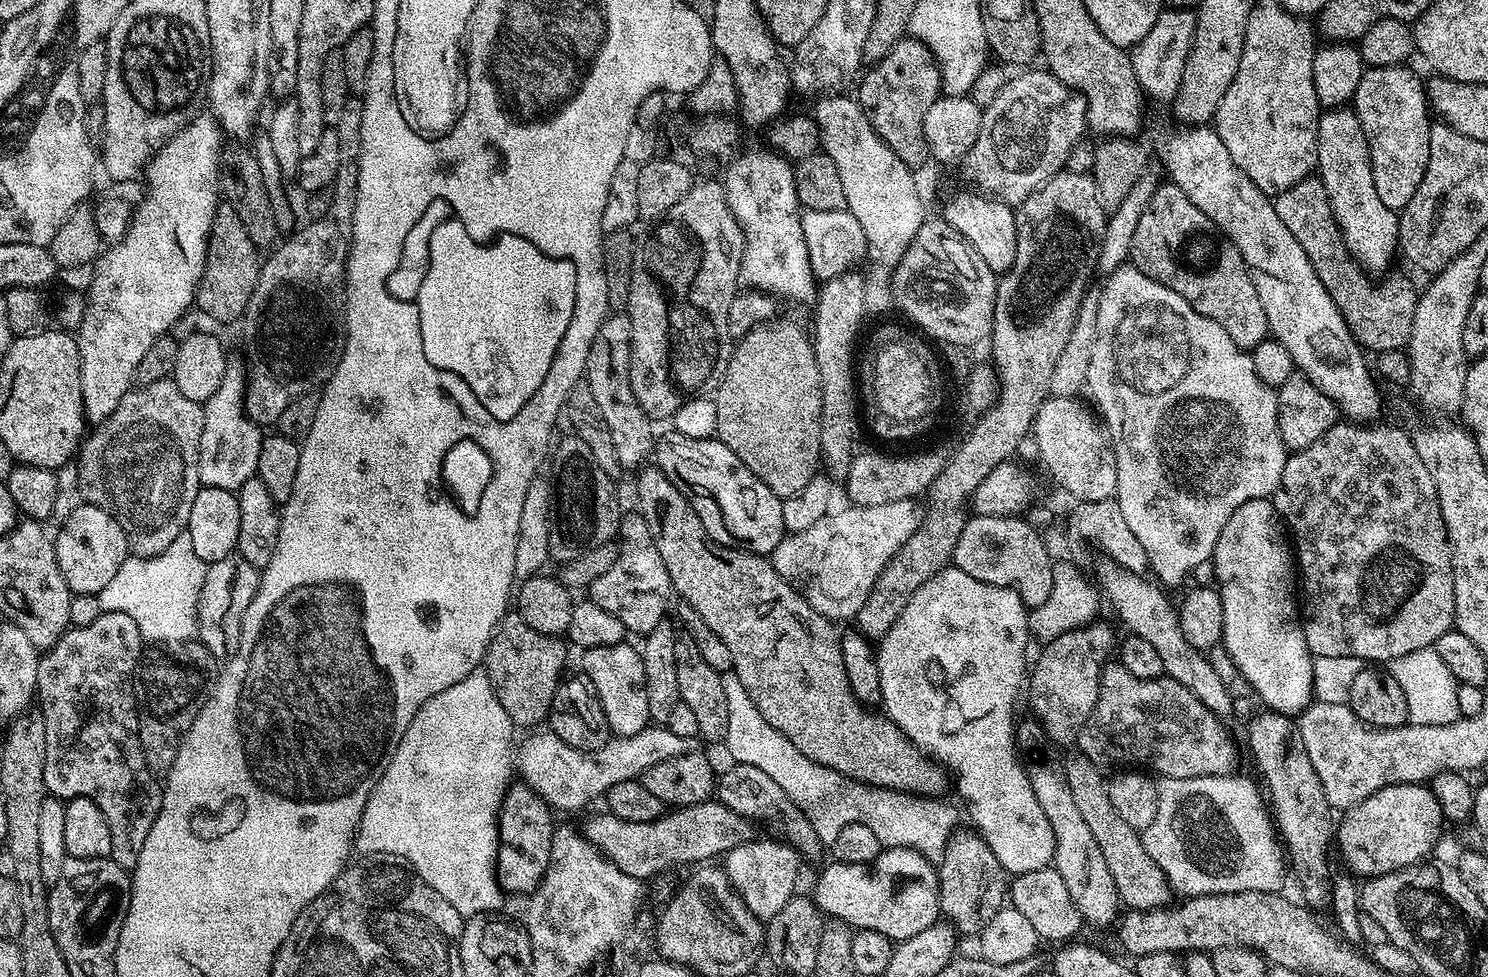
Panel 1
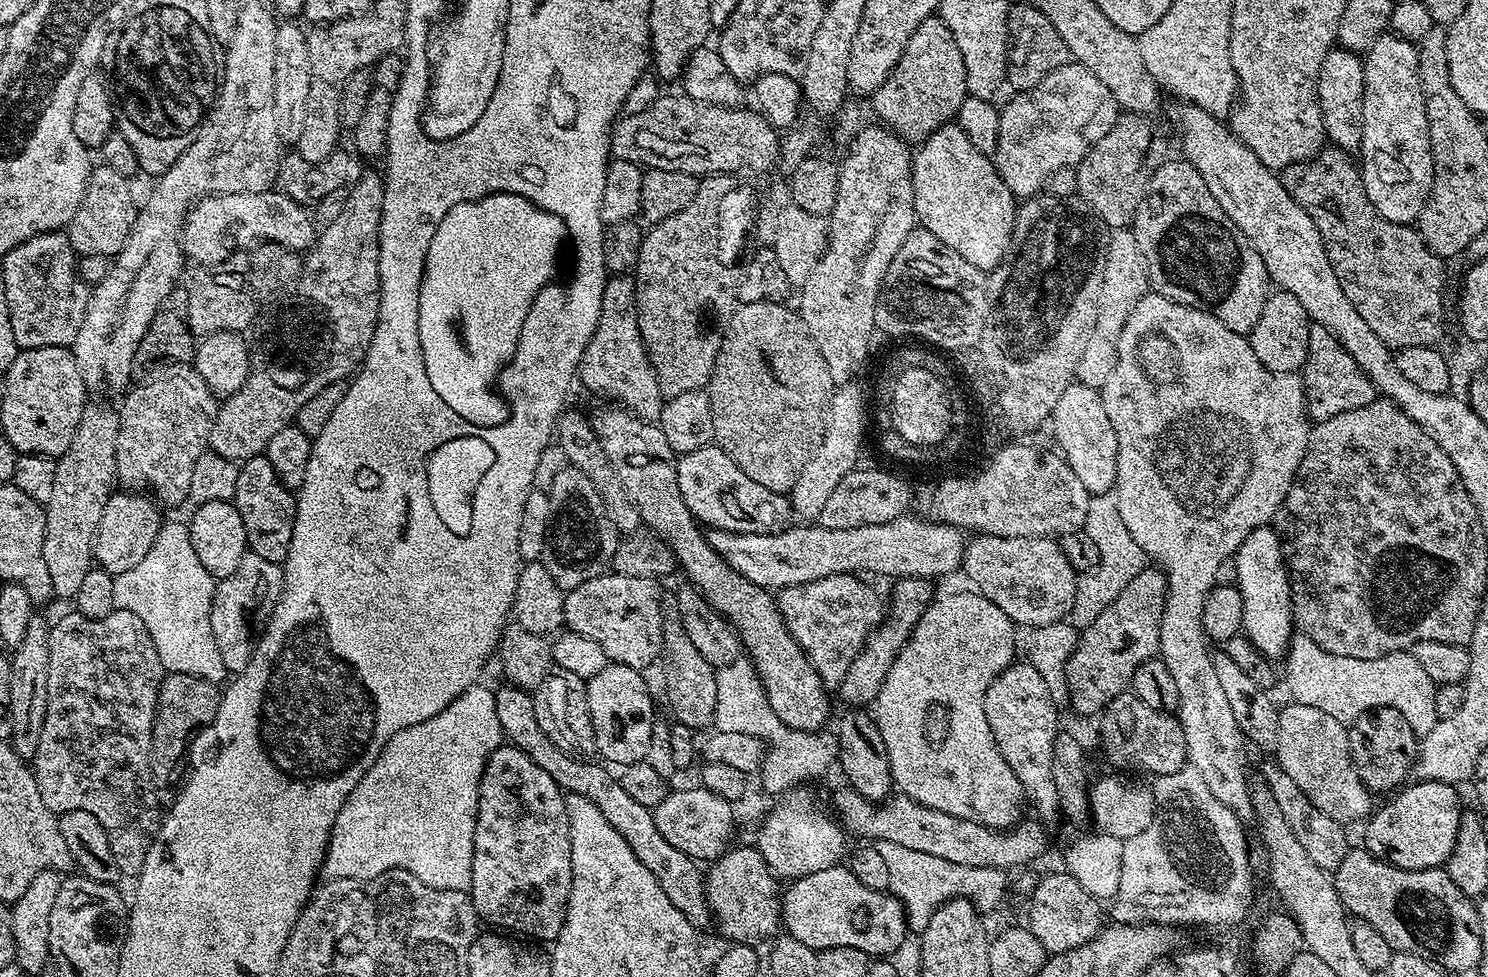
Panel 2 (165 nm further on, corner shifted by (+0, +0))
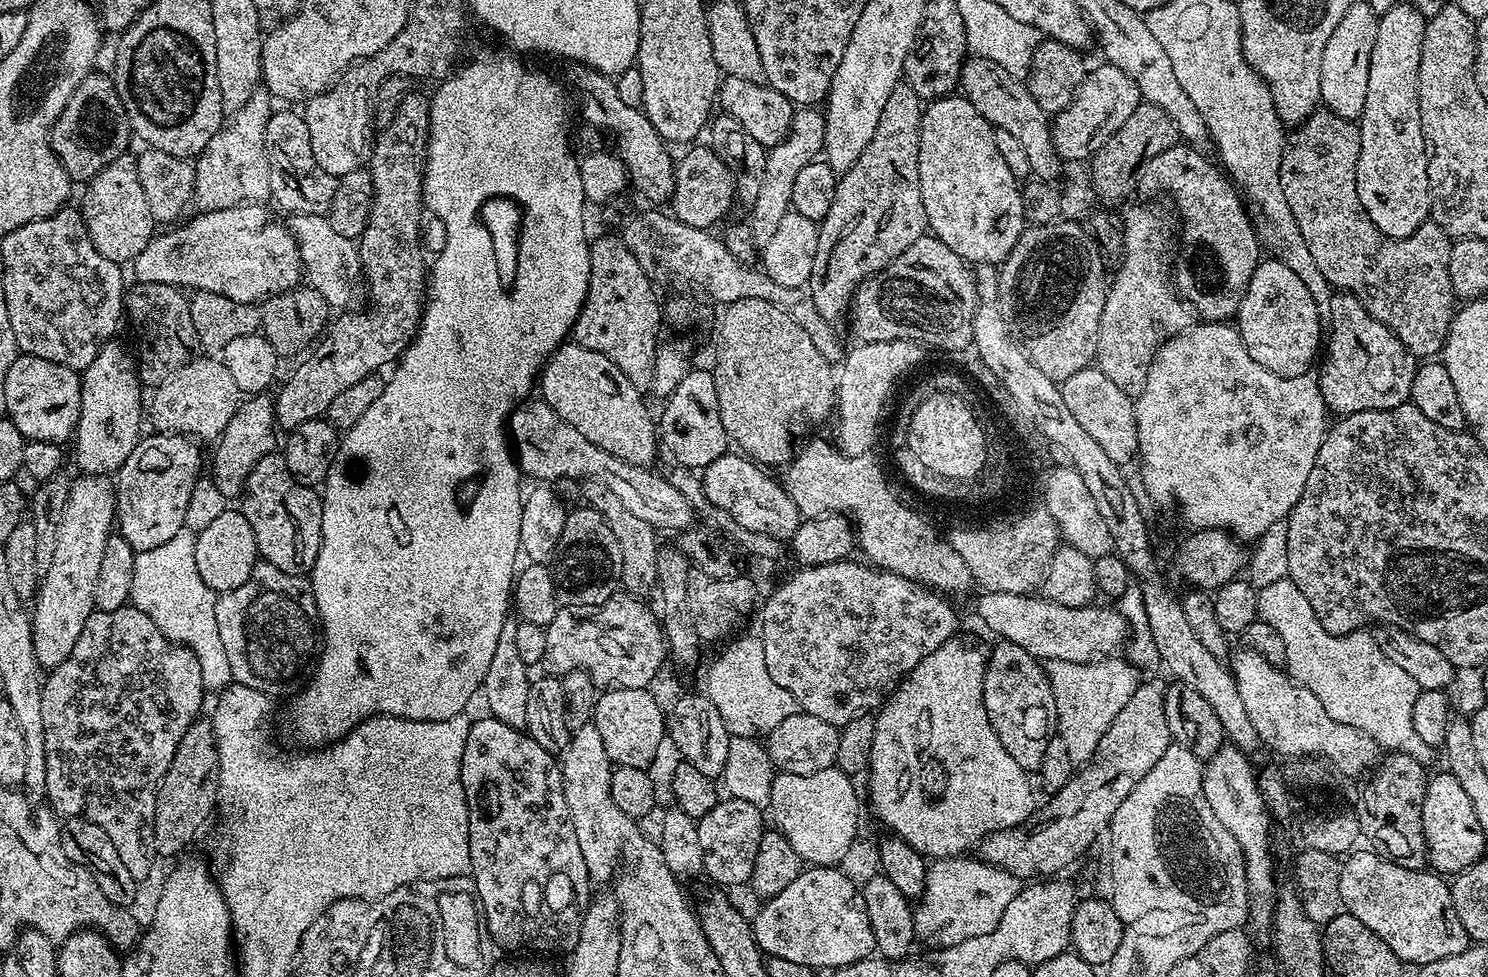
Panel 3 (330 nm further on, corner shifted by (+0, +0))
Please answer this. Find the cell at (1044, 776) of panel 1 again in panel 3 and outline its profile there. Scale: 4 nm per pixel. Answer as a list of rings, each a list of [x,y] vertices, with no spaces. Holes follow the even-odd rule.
[[[997,639],[988,652],[988,668],[984,671],[984,705],[998,734],[998,742],[1006,746],[1006,754],[1026,770],[1039,769],[1042,754],[1057,735],[1054,694],[1044,673],[1044,665],[1014,642]]]

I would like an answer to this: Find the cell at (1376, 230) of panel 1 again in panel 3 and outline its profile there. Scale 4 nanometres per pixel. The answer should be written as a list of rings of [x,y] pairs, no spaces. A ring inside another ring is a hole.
[[[1354,2],[1346,14],[1342,14],[1342,22],[1330,34],[1326,41],[1326,50],[1322,54],[1322,78],[1320,79],[1320,99],[1327,111],[1338,114],[1338,118],[1359,121],[1362,110],[1366,106],[1366,82],[1370,82],[1370,50],[1374,50],[1374,38],[1378,38],[1378,22],[1380,16],[1366,2]]]

